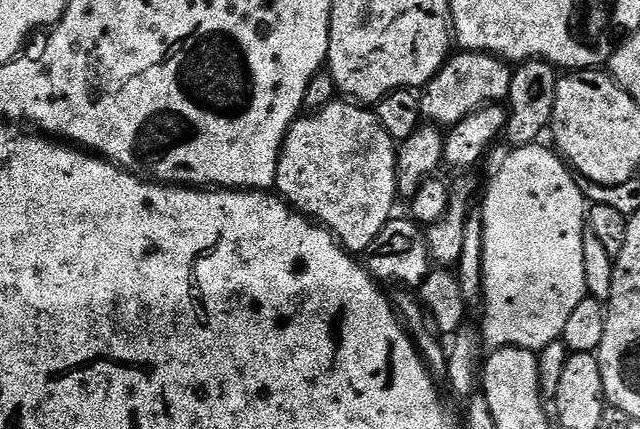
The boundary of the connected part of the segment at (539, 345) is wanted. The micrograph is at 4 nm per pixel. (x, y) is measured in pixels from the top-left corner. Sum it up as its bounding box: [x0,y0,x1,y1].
[480,143,589,350]

